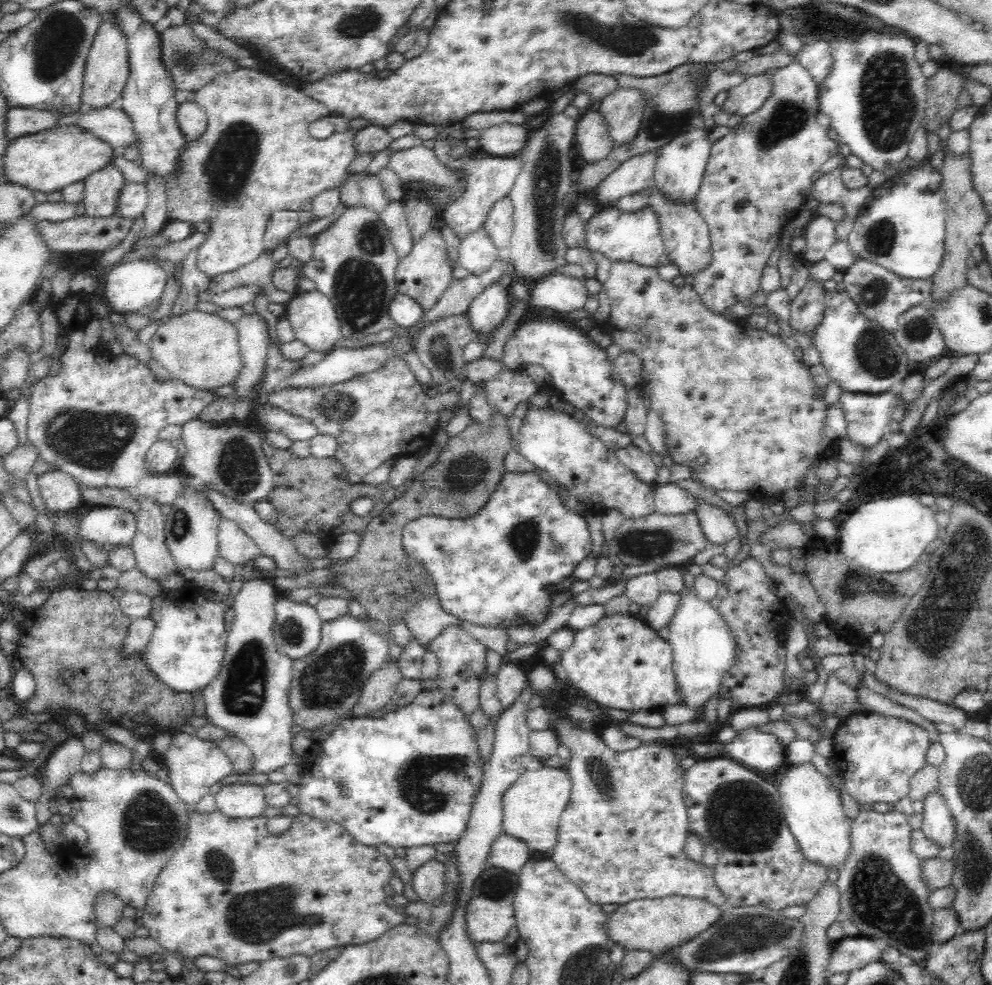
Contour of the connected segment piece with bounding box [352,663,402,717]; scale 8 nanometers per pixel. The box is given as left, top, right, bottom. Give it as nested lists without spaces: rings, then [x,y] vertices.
[[[392,663],[370,676],[354,705],[352,716],[370,717],[383,713],[386,706],[394,702],[393,695],[401,678],[400,668]]]

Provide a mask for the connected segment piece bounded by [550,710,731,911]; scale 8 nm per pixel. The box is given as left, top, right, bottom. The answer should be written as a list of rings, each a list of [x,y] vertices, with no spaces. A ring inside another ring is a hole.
[[[552,710],[550,726],[558,733],[560,744],[568,746],[571,751],[571,760],[564,764],[564,769],[570,775],[572,792],[570,803],[560,818],[556,846],[550,850],[558,870],[596,905],[621,905],[636,899],[687,896],[705,900],[722,911],[730,908],[728,897],[714,881],[714,869],[694,863],[685,853],[686,838],[691,833],[689,808],[682,795],[685,770],[680,767],[679,757],[668,743],[644,742],[634,750],[616,752],[592,729],[580,729],[577,722],[562,716],[564,712]]]

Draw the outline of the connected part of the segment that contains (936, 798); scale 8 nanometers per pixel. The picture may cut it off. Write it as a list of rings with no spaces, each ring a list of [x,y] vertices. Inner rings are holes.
[[[934,789],[926,795],[924,802],[922,831],[928,839],[942,847],[940,858],[952,858],[950,849],[956,836],[956,819],[948,807],[946,798],[940,793],[940,789]]]

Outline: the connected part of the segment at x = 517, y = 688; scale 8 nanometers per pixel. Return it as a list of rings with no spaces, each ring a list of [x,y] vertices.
[[[517,661],[502,663],[495,676],[497,677],[497,695],[505,709],[512,704],[512,701],[517,698],[521,690],[526,686],[526,670],[520,664],[517,664]]]

